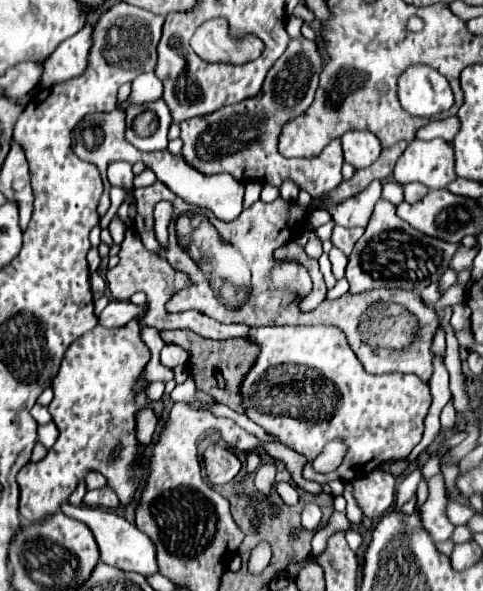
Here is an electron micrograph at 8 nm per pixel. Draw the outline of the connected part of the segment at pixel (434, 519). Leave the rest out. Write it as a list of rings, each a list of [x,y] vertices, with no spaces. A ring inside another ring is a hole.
[[[444,474],[430,478],[430,496],[420,508],[420,518],[424,528],[430,532],[434,542],[444,542],[452,536],[454,524],[446,518],[446,494],[444,494]]]

